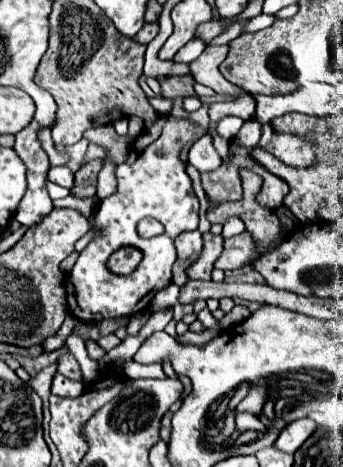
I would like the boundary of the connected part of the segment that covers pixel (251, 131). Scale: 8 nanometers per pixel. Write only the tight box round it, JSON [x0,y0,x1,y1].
[235,120,261,148]

